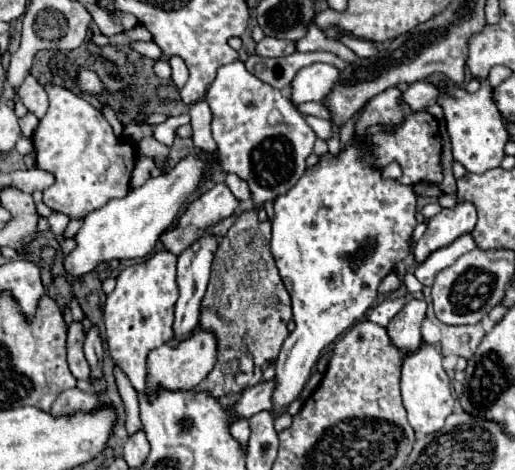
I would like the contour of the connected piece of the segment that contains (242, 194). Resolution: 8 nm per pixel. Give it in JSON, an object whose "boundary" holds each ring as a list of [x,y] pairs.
{"boundary":[[[227,174],[225,184],[231,188],[231,192],[235,194],[237,200],[241,200],[241,202],[249,202],[249,200],[251,200],[251,196],[249,196],[249,186],[247,186],[245,180],[241,180],[237,174]]]}

